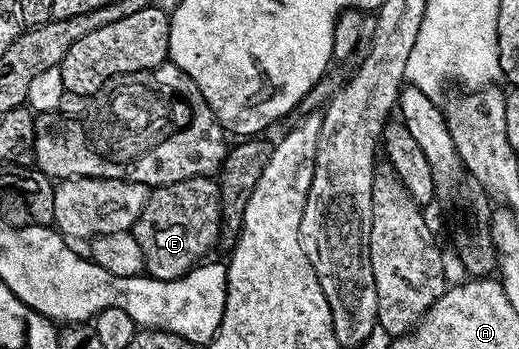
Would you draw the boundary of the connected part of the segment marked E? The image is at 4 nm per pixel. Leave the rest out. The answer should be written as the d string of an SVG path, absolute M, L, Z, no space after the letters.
M211 176L186 178L178 183L170 183L169 186L153 188L148 194L147 207L142 211L142 215L138 215L130 230L134 239L138 239L138 247L142 247L147 276L156 277L159 281L177 281L196 268L215 247L216 240L220 237L220 221L222 222L223 217L220 186Z

